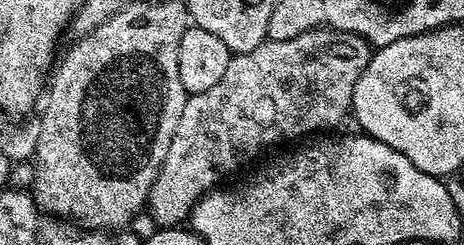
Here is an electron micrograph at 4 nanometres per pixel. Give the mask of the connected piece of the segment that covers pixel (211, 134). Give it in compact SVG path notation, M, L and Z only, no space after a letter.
M313 28L296 38L288 38L287 40L267 38L263 44L256 46L256 50L231 55L228 62L228 70L224 70L224 78L220 78L220 82L216 82L216 86L212 86L212 90L187 95L184 102L184 114L180 114L180 123L176 125L176 134L172 134L172 146L168 146L168 154L164 154L164 162L160 166L160 174L156 174L156 182L152 182L152 190L146 199L148 216L150 212L150 216L155 220L155 225L158 228L172 228L181 225L183 222L189 221L190 213L194 211L194 207L206 193L215 191L216 186L221 185L225 181L222 180L225 176L232 175L237 168L242 168L249 160L256 159L258 152L272 147L273 144L282 144L285 140L299 139L298 141L301 141L303 138L306 138L301 138L301 136L306 136L309 132L322 134L325 133L322 132L325 128L336 127L345 116L349 117L351 115L354 106L356 82L360 82L360 74L364 74L364 66L368 66L371 55L371 45L367 44L365 38L351 32L341 32L335 28Z

